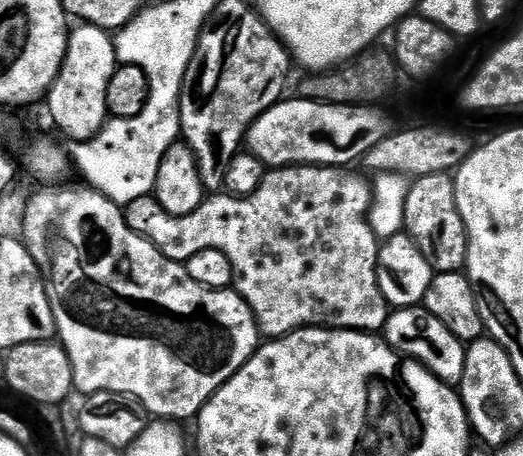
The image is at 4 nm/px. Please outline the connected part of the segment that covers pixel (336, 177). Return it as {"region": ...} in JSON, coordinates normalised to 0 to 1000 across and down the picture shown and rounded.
{"region":[[[551,364],[533,371],[520,371],[497,395],[495,410],[472,432],[453,432],[449,425],[405,428],[392,434],[398,454],[390,450],[390,524],[398,533],[428,533],[428,524],[444,524],[444,498],[451,498],[451,471],[459,471],[459,568],[467,568],[467,594],[482,603],[482,662],[476,673],[482,675],[489,706],[503,732],[512,739],[533,739],[551,735],[556,726],[570,726],[576,717],[593,717],[598,713],[627,713],[637,704],[633,700],[650,700],[648,715],[658,721],[679,721],[683,726],[700,726],[706,730],[732,728],[734,715],[742,708],[746,689],[746,656],[727,632],[727,603],[730,588],[727,583],[728,526],[721,524],[719,511],[707,487],[707,465],[711,458],[711,412],[709,399],[702,401],[688,384],[679,384],[673,371],[654,366],[598,366],[598,364]]]}

